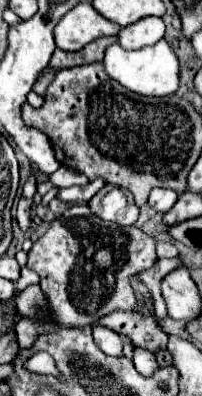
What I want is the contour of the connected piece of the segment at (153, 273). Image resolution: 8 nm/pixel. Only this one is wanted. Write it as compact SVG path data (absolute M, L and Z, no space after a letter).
M163 258L163 260L157 260L151 268L143 270L141 274L137 274L137 278L147 286L149 294L153 296L153 302L155 302L155 312L159 318L165 318L165 302L163 302L163 296L161 296L161 280L165 278L165 274L169 274L171 270L175 270L177 266L181 266L181 258Z

